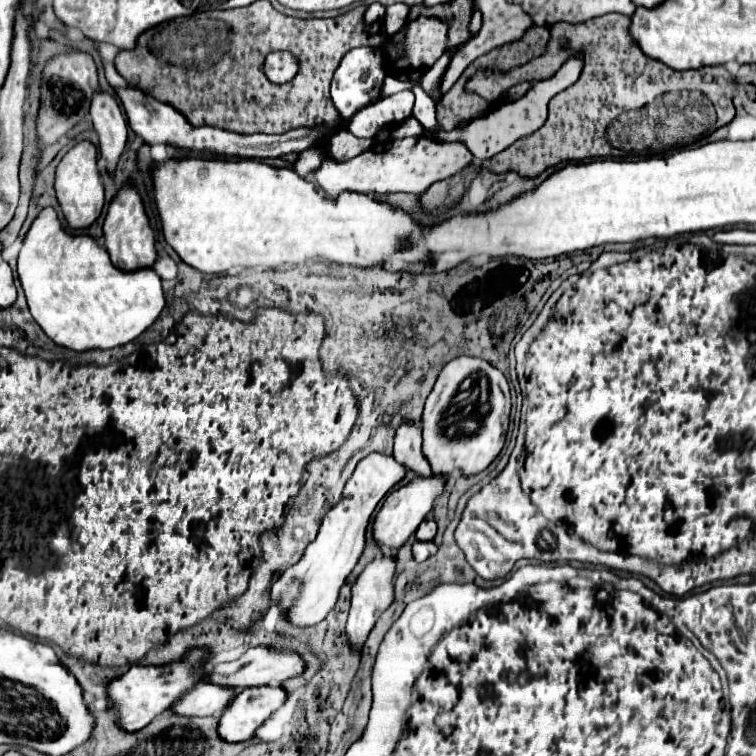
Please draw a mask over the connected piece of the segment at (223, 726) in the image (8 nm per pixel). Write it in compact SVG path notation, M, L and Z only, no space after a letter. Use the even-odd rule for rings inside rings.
M250 687L238 693L222 711L218 721L218 737L228 743L240 743L254 735L254 731L286 701L282 687Z

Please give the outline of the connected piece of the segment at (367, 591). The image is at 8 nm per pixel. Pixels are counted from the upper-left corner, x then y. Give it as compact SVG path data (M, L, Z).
M380 557L380 559L374 559L352 585L352 609L346 623L346 637L354 651L360 651L364 647L364 641L374 629L378 617L390 607L394 599L394 573L396 573L394 557Z

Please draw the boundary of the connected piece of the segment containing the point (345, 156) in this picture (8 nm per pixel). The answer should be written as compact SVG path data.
M340 129L330 137L328 155L336 161L348 161L360 155L362 151L368 151L372 143L374 143L372 139L358 139L358 137L352 137L346 129Z

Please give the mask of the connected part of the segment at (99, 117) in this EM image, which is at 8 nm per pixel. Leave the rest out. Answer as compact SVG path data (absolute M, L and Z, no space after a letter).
M102 91L92 99L90 117L100 139L100 157L106 161L106 171L112 175L126 145L126 119L116 97Z

